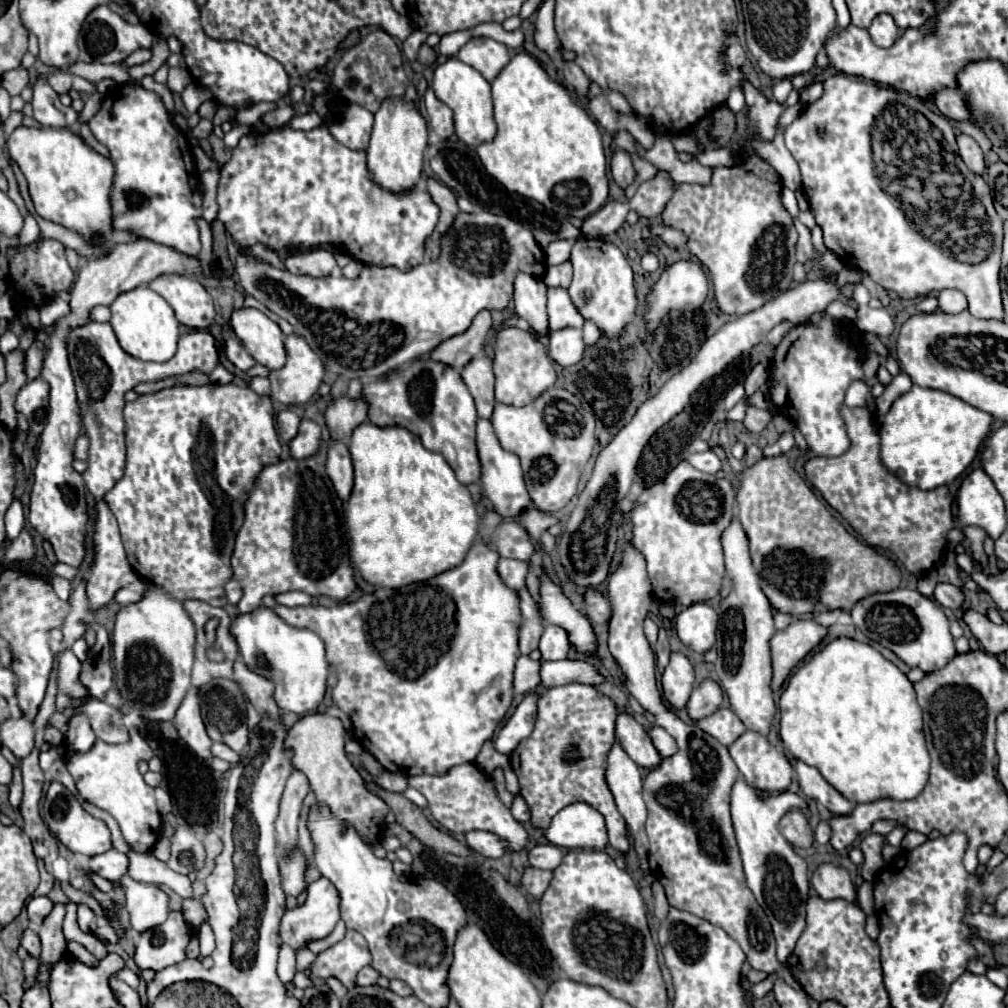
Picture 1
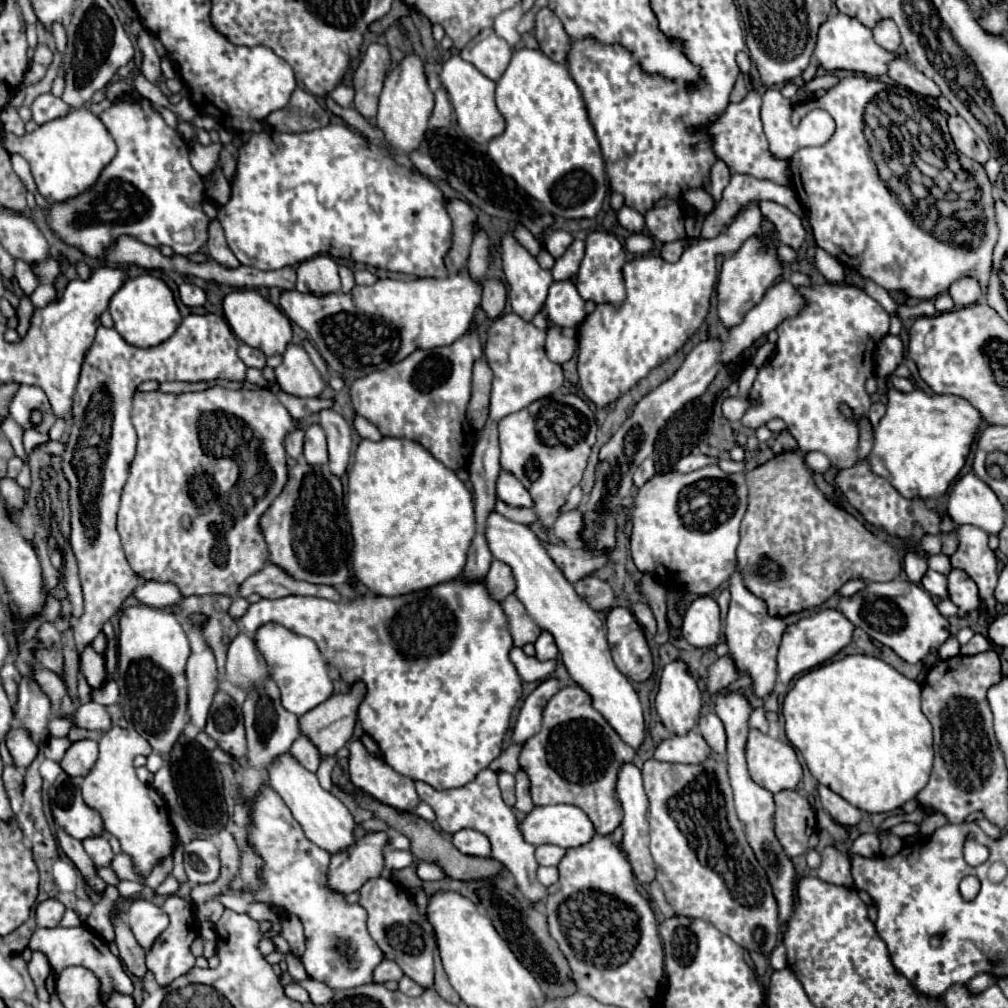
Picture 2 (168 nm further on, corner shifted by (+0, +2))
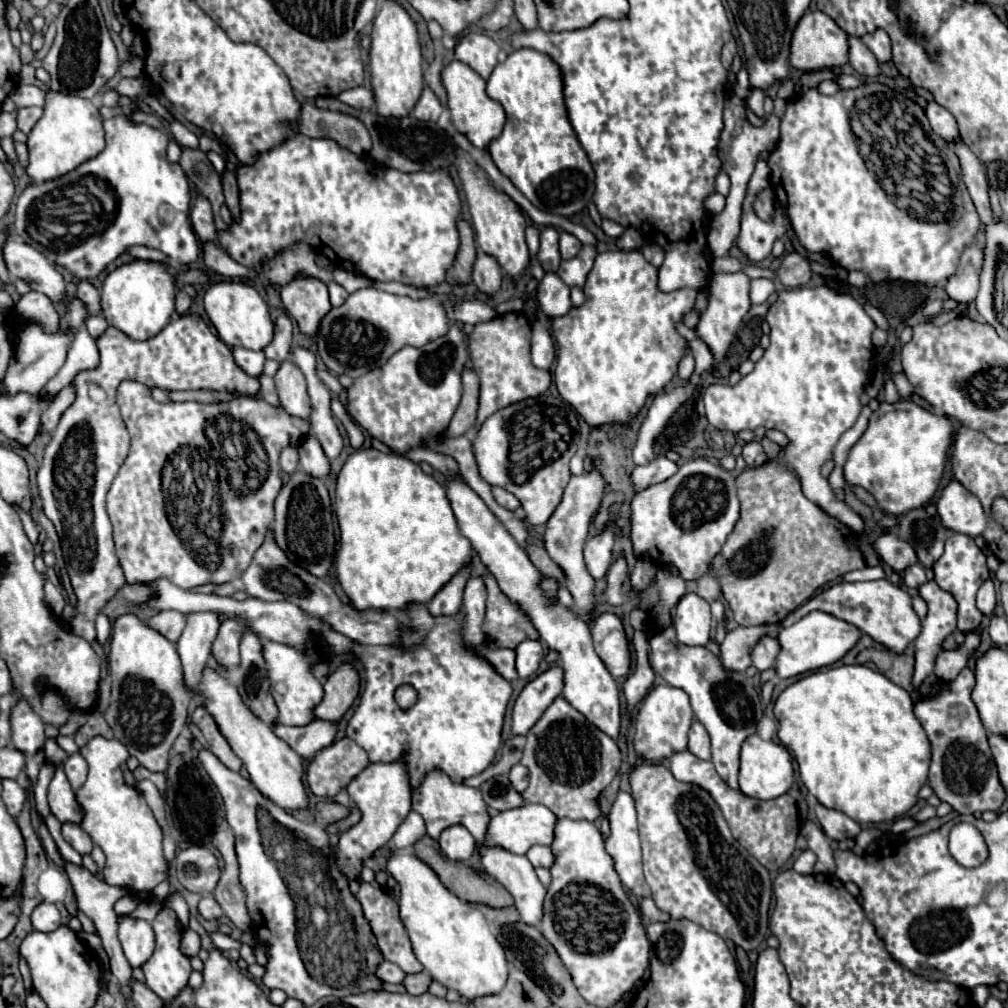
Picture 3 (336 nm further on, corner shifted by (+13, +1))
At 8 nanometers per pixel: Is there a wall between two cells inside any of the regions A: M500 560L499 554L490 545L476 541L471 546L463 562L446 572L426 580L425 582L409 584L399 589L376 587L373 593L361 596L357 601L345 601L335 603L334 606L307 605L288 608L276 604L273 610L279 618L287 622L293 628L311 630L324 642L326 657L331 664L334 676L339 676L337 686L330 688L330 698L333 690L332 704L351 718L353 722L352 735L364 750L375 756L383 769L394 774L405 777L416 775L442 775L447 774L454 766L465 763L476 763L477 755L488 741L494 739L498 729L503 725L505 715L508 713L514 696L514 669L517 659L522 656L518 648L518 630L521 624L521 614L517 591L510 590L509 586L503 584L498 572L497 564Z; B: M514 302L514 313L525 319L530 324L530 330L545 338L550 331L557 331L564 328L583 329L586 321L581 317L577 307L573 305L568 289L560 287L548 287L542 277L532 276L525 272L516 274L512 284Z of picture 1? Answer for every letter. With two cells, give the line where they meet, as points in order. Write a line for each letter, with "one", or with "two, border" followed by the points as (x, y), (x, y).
A: one
B: two, border (548, 287), (545, 294), (545, 308), (547, 312), (547, 325), (550, 330)

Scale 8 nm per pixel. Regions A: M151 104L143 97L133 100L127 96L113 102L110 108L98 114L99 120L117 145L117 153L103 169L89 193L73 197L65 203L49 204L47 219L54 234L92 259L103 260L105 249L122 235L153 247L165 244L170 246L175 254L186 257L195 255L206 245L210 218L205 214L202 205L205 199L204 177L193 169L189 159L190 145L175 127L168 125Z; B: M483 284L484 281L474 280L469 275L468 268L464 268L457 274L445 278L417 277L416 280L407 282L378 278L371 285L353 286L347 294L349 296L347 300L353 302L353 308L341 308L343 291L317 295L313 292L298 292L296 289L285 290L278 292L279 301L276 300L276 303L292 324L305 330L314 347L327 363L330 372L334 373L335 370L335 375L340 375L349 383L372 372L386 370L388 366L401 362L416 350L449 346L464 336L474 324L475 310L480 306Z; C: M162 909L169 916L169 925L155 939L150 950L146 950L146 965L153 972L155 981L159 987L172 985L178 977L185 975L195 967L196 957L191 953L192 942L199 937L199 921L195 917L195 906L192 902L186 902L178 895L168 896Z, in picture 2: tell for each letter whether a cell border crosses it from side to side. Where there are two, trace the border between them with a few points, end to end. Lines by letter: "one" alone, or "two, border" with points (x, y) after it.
A: one
B: one
C: one

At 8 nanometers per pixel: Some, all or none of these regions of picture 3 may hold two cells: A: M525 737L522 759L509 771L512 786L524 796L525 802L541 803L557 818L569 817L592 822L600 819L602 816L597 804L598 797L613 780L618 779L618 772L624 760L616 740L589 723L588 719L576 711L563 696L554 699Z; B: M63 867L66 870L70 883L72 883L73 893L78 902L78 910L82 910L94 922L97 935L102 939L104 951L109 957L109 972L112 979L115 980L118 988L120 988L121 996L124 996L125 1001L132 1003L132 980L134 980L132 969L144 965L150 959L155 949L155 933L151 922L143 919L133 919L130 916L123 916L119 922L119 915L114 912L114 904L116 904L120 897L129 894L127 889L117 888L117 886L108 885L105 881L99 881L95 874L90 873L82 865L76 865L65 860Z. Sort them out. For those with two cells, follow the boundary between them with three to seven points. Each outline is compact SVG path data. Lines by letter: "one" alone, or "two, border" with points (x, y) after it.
A: two, border (519, 763), (527, 769), (529, 779), (527, 787), (521, 794)
B: two, border (119, 922), (117, 925), (117, 937), (126, 960), (133, 967)

